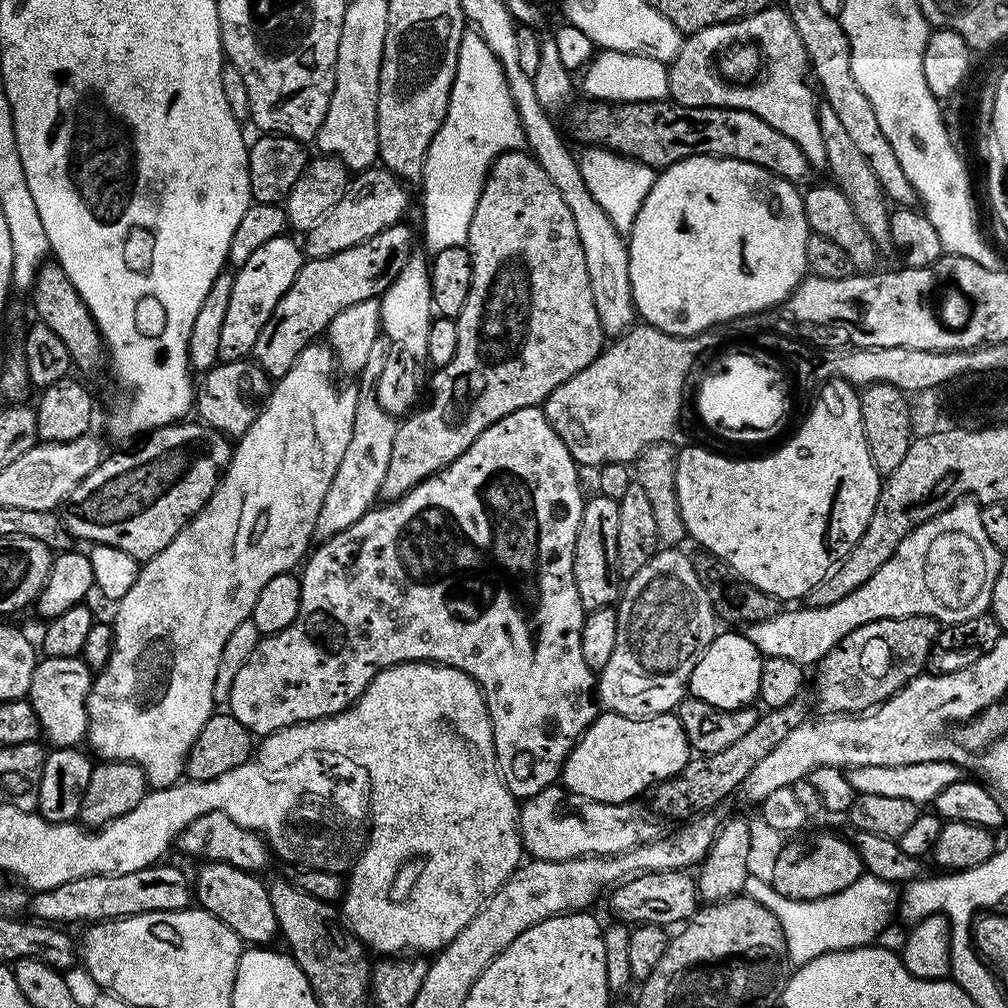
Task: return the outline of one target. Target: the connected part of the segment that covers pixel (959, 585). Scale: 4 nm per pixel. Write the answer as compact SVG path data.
M961 502L950 510L918 524L913 532L902 538L898 550L894 550L894 554L877 570L874 578L870 578L870 582L862 582L862 586L858 586L854 594L842 598L842 602L834 602L834 606L821 608L789 607L792 608L789 612L781 610L774 618L747 625L746 635L765 658L790 658L790 662L816 666L839 640L858 630L858 626L866 626L866 622L903 616L933 616L944 626L961 624L976 616L985 615L991 609L992 591L1000 573L1001 559L1001 549L996 548L990 538L986 538L986 530L982 527L982 514L977 505Z

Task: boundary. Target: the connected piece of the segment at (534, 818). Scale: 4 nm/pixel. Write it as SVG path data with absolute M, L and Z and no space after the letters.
M555 784L547 787L546 790L540 791L538 794L532 797L527 797L519 807L517 813L517 824L520 828L520 841L523 851L531 858L542 861L566 861L573 860L575 857L582 856L609 856L616 855L618 853L624 853L628 848L635 848L637 844L646 844L648 841L657 837L658 831L656 832L655 824L644 814L641 810L636 807L638 805L633 803L627 804L610 804L610 803L598 803L596 801L577 801L572 800L568 790L563 785Z

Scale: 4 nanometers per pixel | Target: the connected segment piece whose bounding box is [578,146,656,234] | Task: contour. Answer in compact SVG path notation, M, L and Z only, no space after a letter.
M599 146L587 147L584 152L578 158L580 173L591 196L602 206L605 214L610 218L611 224L618 231L622 234L630 232L634 218L637 217L638 210L645 201L646 194L653 188L656 177L655 169Z

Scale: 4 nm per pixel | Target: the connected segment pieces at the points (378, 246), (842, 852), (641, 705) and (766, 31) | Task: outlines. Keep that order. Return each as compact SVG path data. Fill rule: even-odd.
M401 222L386 226L386 230L378 230L374 238L366 238L366 242L350 246L350 250L330 254L330 258L305 259L294 282L290 282L290 290L282 294L278 306L274 306L274 314L266 318L266 326L262 326L258 342L254 342L252 347L251 359L256 361L265 376L278 381L290 374L298 354L317 343L327 333L330 322L334 322L346 306L384 295L394 278L398 278L402 266L406 266L414 254L412 232L406 225Z
M810 832L789 839L792 841L777 854L772 864L770 882L774 890L788 900L826 898L830 894L838 894L838 890L846 890L846 886L858 882L858 878L865 875L864 863L860 861L851 839L844 837L843 840L832 832Z
M680 550L657 551L656 556L650 558L642 570L638 570L638 574L627 577L616 608L616 617L618 642L614 642L614 654L610 654L610 662L606 662L606 666L598 673L601 705L614 714L637 718L671 713L685 699L688 679L690 674L694 674L694 666L698 666L698 658L702 658L718 634L718 617L706 590L702 590L702 582L698 582L692 556L683 556Z
M787 7L763 8L750 16L741 16L739 20L706 26L685 35L678 54L667 65L667 70L668 96L676 103L750 110L750 114L758 114L762 122L770 122L774 130L782 130L786 138L792 139L798 150L806 154L813 169L820 170L827 165L826 145L822 142L822 129L818 126L818 96L810 83L806 46L802 46L802 38L798 38L798 30L794 30ZM741 42L755 44L763 57L762 75L755 82L726 80L718 71L721 53Z

